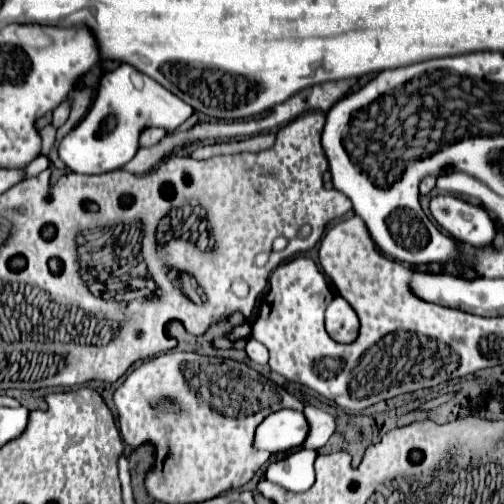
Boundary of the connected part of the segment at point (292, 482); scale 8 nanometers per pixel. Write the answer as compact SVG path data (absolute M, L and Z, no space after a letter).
M298 449L284 459L274 461L266 471L266 479L288 491L306 491L314 485L314 459L316 451Z

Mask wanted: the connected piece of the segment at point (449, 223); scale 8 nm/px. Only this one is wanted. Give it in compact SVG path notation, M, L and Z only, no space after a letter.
M438 195L430 203L430 211L437 227L448 232L457 243L479 248L494 243L496 223L486 209L452 195Z

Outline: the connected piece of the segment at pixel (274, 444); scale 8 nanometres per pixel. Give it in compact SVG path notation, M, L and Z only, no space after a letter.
M284 409L268 415L256 429L254 445L256 449L268 451L272 455L300 447L308 435L306 417L298 411Z

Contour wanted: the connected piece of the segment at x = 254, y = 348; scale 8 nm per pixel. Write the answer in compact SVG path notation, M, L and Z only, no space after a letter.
M248 339L246 353L248 353L248 357L250 357L254 363L258 363L258 365L266 365L266 363L268 363L268 349L266 349L262 343L258 343L256 339Z

